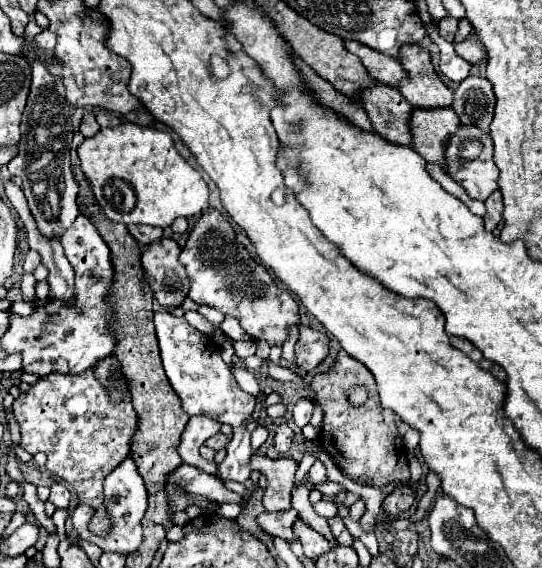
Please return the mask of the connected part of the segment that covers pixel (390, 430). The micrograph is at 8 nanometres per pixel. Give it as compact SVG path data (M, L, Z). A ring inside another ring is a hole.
M340 350L334 368L330 372L316 374L310 382L310 386L316 392L320 408L324 410L324 420L322 420L322 428L320 428L322 430L320 446L332 456L332 460L336 462L336 466L344 474L350 474L354 478L360 478L360 476L372 478L372 486L382 488L388 482L400 480L402 486L396 488L384 500L382 506L390 518L408 510L414 504L416 494L408 484L410 470L408 470L408 456L406 456L404 440L398 434L398 428L394 424L396 414L392 410L386 410L380 406L380 398L378 398L378 390L376 390L376 382L374 382L372 372L364 364L360 364L358 360L348 356L344 350ZM352 386L366 386L368 388L370 398L364 406L354 408L348 404L346 390Z

